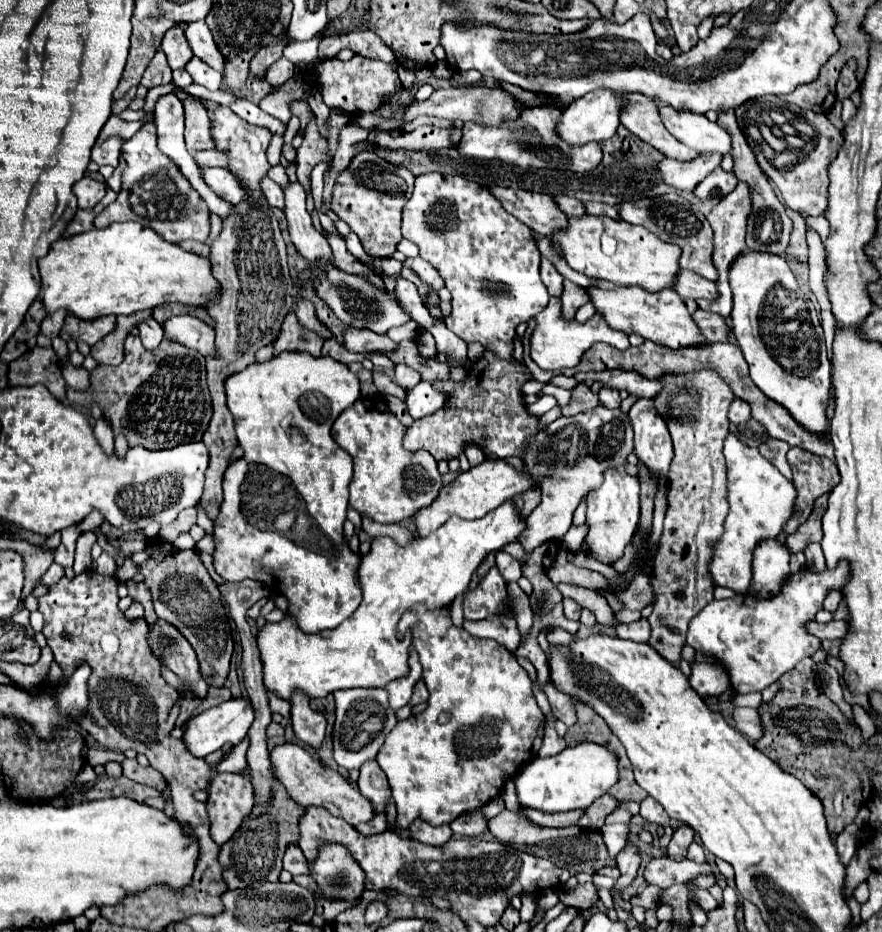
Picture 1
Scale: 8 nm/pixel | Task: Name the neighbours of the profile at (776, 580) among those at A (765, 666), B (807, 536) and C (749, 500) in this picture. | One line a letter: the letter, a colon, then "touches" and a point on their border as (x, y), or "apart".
A: touches (773, 594)
B: touches (788, 547)
C: touches (752, 560)

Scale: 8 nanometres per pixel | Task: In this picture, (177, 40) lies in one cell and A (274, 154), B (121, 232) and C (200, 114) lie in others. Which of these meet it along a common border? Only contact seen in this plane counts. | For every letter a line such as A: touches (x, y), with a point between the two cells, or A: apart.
A: apart
B: apart
C: apart

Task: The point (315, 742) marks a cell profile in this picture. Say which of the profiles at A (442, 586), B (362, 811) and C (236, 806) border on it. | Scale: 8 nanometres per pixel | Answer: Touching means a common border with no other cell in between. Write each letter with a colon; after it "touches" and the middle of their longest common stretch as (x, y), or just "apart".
A: touches (301, 693)
B: touches (306, 746)
C: apart

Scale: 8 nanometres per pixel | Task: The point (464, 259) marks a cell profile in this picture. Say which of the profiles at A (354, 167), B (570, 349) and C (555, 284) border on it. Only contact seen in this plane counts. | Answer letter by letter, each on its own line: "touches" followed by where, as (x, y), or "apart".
A: touches (404, 205)
B: touches (543, 308)
C: touches (541, 280)

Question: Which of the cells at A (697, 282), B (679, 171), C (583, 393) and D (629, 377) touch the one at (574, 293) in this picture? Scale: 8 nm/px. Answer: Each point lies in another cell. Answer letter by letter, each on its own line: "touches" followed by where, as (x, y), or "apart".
A: apart
B: apart
C: apart
D: apart

